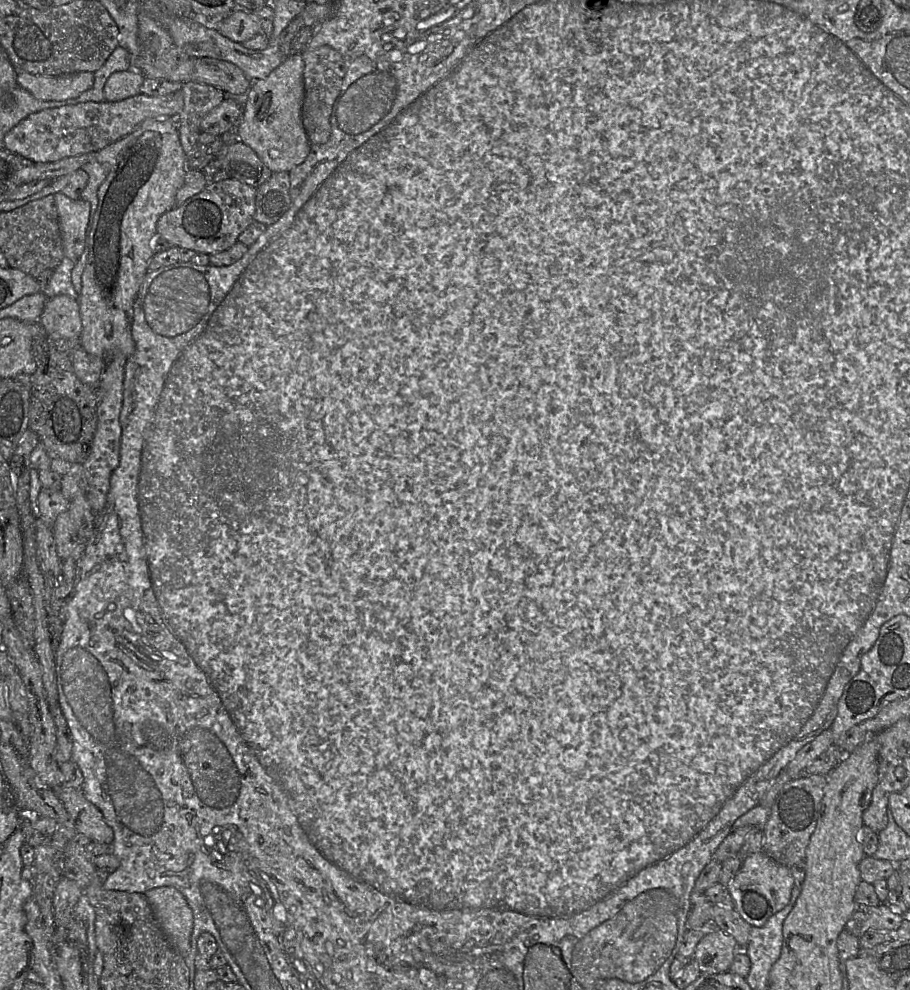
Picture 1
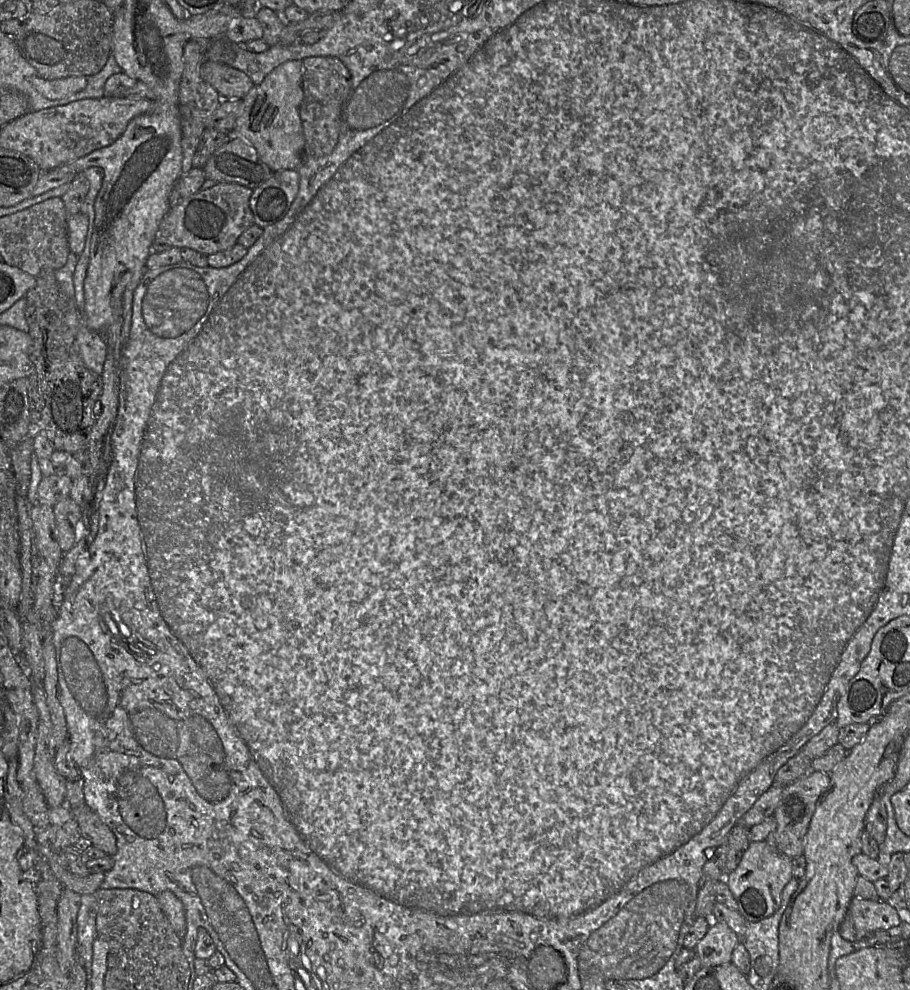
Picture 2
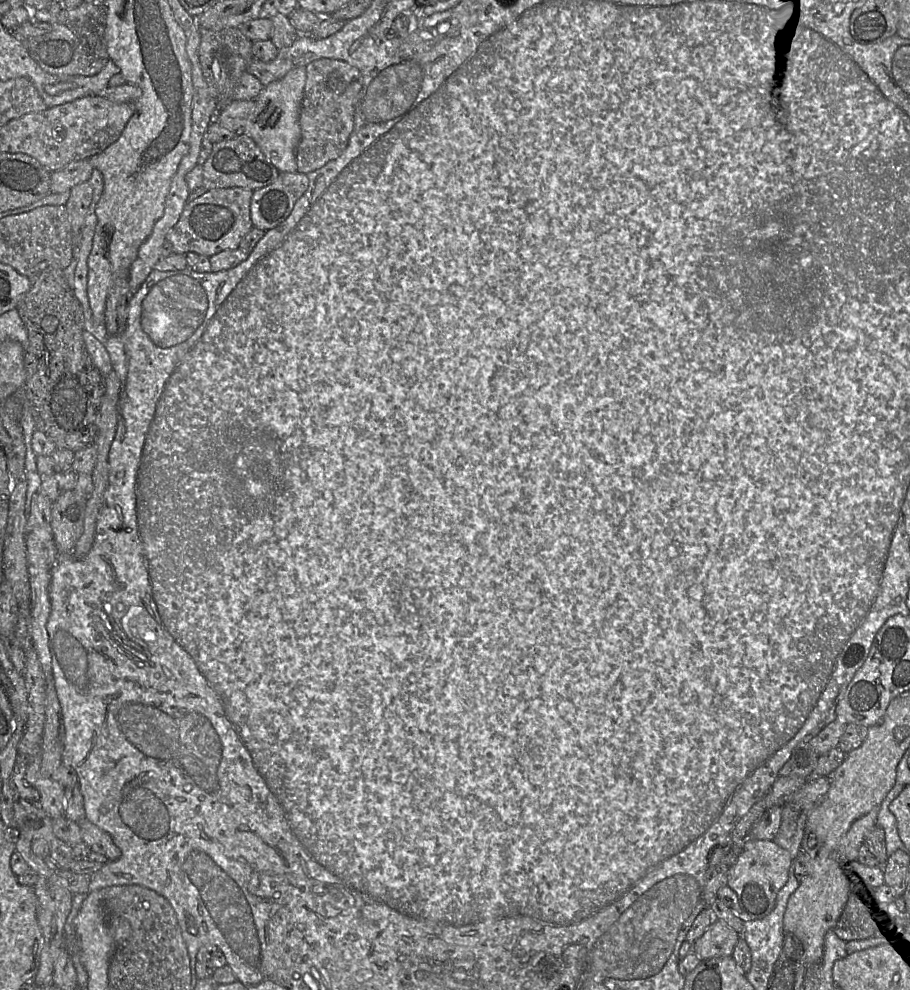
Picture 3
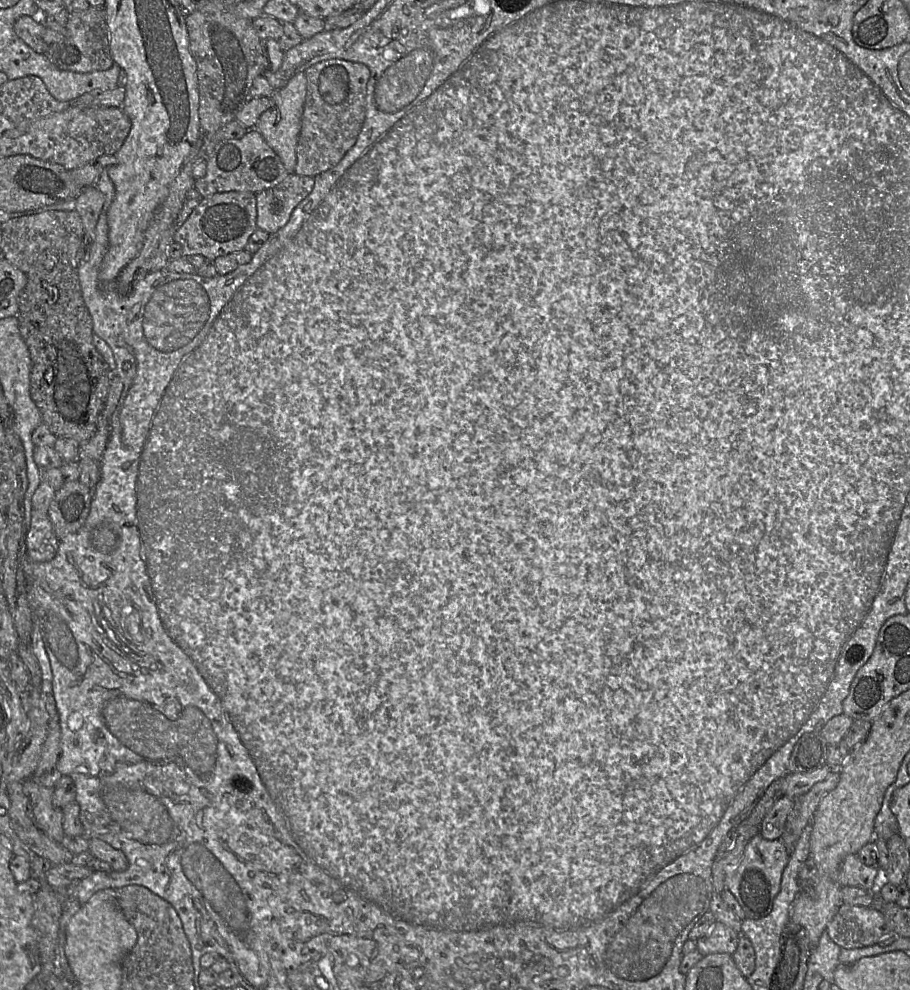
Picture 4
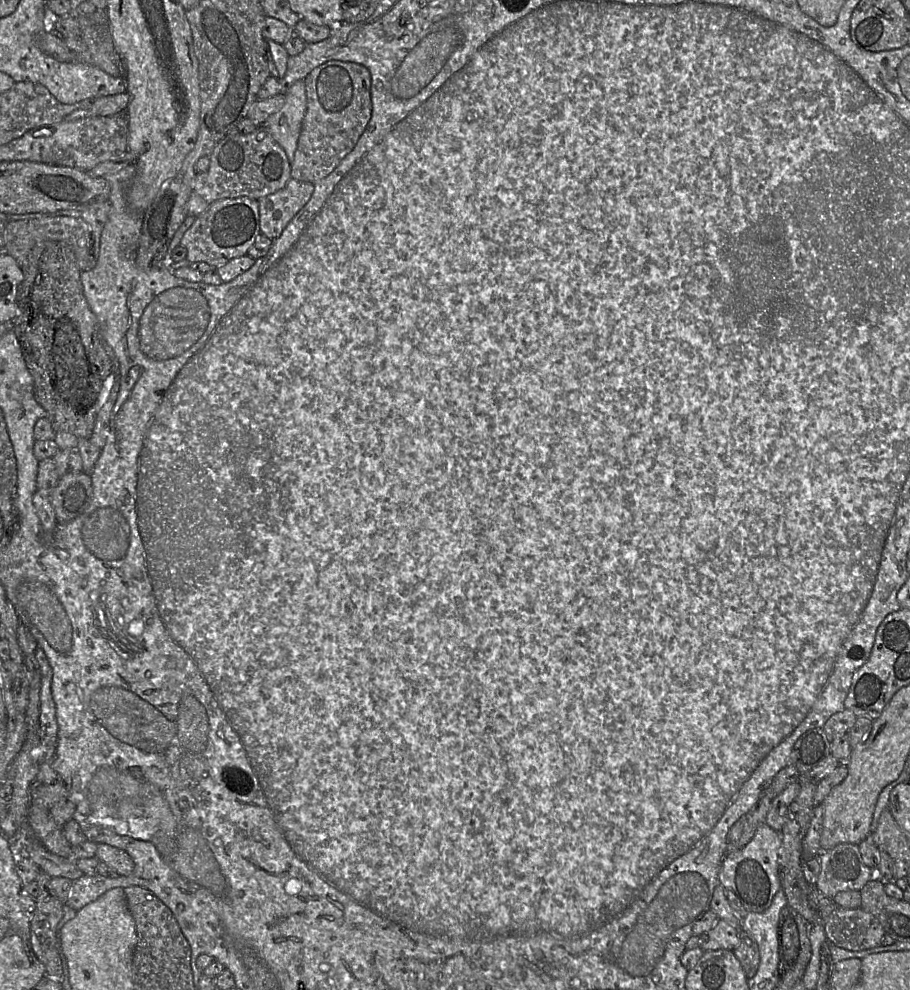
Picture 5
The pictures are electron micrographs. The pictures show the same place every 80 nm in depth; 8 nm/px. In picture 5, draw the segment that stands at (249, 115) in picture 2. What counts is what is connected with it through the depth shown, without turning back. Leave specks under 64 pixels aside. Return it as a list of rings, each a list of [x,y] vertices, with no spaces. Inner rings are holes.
[[[304,80],[296,81],[284,94],[285,102],[279,111],[268,117],[265,125],[274,140],[284,149],[291,162],[297,148],[302,122],[307,109]]]

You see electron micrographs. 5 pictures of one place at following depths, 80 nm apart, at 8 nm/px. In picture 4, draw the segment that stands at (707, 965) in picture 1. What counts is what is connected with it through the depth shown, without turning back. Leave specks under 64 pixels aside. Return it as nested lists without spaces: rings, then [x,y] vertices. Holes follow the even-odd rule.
[[[716,921],[708,933],[696,940],[697,951],[703,956],[713,953],[732,955],[738,945],[740,934],[726,924]]]

